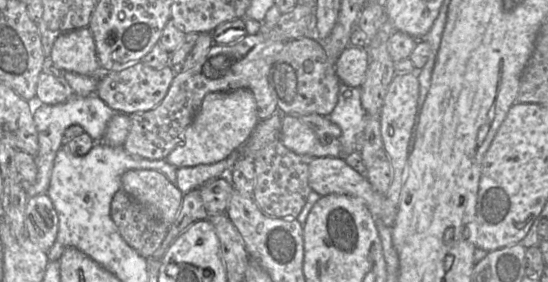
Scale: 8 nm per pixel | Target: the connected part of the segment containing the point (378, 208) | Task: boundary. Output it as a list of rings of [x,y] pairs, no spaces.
[[[315,157],[312,158],[309,165],[309,185],[313,192],[321,197],[329,194],[342,194],[354,197],[360,200],[376,221],[392,227],[397,206],[394,206],[386,196],[378,193],[366,177],[360,175],[341,157]]]

